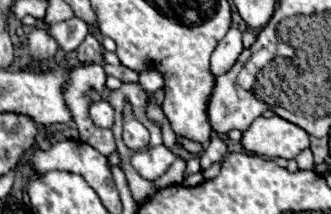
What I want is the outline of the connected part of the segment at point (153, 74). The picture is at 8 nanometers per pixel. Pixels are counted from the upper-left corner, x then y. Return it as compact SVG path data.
M149 66L149 68L145 68L143 72L139 72L139 84L141 84L149 94L153 94L155 90L159 90L159 88L165 84L165 78L163 78L163 74L161 74L155 66Z

